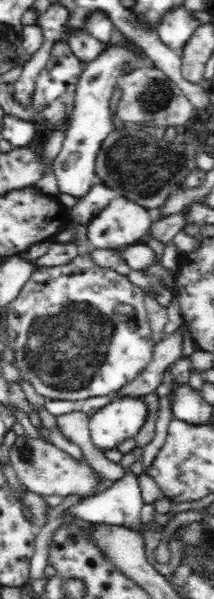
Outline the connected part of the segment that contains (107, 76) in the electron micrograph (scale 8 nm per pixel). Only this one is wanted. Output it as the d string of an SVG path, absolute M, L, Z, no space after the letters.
M108 47L100 53L98 59L87 63L84 71L77 79L76 107L73 107L72 116L68 120L68 130L65 131L66 140L61 151L54 161L54 174L61 193L68 193L74 197L82 197L97 183L96 159L101 143L114 131L110 121L110 99L118 79L122 77L122 69L136 61L134 53L126 47Z

